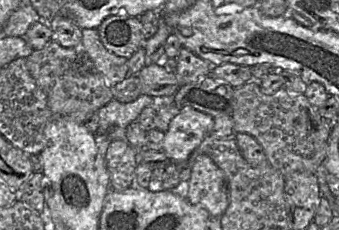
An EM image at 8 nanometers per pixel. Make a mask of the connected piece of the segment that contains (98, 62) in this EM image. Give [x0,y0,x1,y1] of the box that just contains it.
[80,29,129,87]

